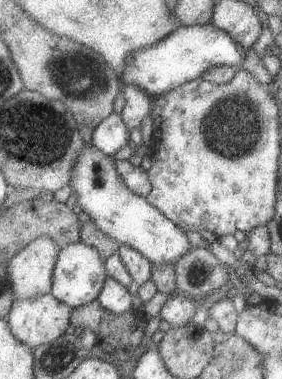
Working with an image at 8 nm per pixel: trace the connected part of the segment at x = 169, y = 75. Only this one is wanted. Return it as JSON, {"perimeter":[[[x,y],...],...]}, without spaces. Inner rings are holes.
{"perimeter":[[[213,24],[181,25],[158,44],[133,52],[126,61],[122,75],[123,84],[133,84],[146,91],[151,97],[163,96],[180,88],[191,80],[201,78],[208,70],[219,66],[233,66],[242,69],[243,51],[226,31]]]}

